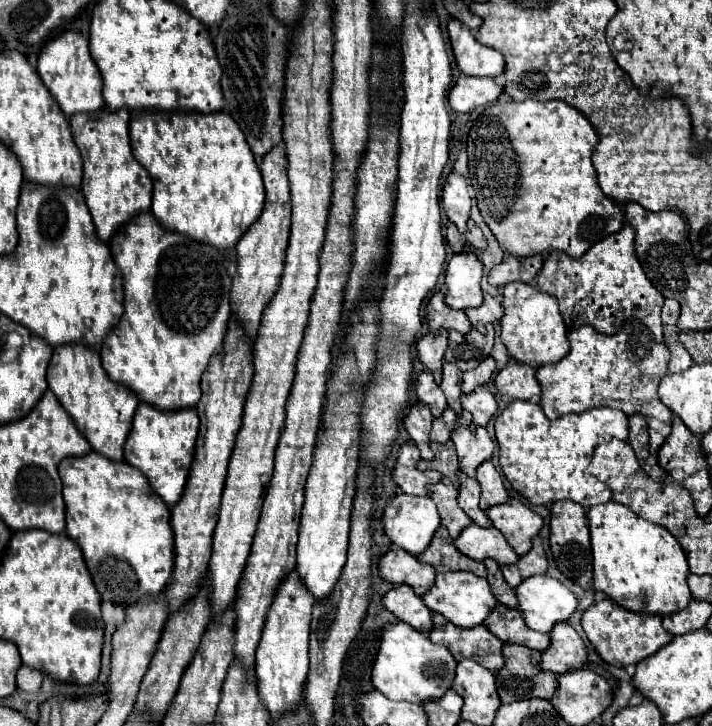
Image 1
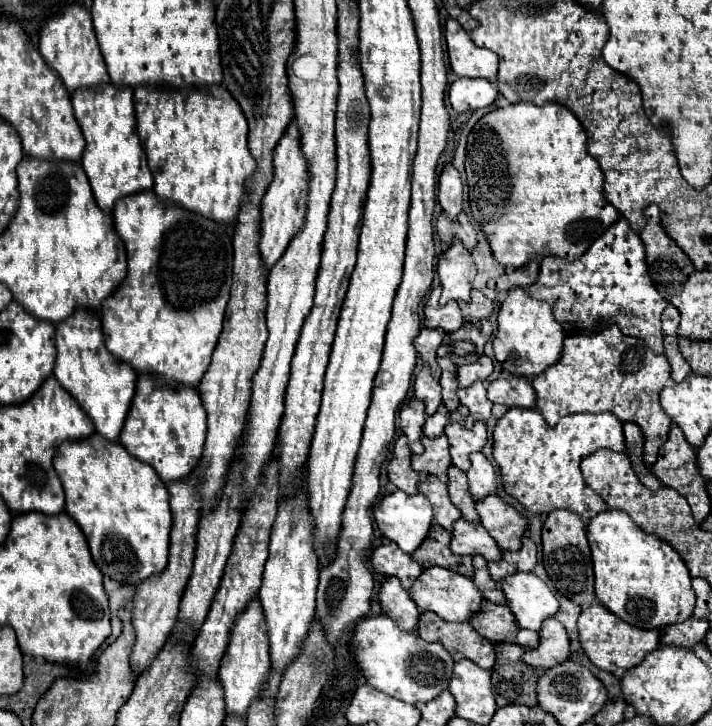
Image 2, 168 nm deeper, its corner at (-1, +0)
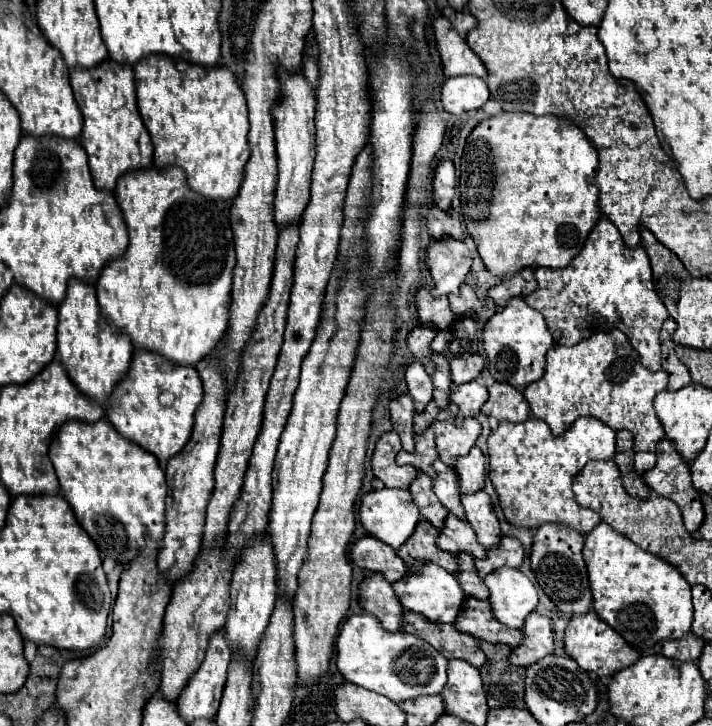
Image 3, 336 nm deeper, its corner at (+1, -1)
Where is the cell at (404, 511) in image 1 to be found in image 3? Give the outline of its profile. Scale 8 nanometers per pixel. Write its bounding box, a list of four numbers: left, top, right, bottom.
[360,488,420,550]

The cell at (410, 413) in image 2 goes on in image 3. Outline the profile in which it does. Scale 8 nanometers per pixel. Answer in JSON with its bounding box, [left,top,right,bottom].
[390,396,416,452]

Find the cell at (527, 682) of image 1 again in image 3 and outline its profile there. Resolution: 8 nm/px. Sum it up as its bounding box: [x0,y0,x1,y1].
[478,640,526,708]

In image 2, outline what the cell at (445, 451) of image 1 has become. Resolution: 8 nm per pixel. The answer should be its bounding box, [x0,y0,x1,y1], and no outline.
[412,435,450,481]

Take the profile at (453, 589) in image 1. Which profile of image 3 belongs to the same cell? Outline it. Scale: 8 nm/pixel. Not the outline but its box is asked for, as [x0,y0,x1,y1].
[392,564,466,624]

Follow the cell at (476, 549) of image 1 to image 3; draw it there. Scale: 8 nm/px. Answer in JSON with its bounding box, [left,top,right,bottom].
[436,514,486,558]

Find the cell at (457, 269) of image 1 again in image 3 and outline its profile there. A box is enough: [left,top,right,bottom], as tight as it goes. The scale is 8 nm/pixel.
[426,238,472,296]

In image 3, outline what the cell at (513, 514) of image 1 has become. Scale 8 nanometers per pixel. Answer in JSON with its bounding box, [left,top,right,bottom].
[462,490,502,548]

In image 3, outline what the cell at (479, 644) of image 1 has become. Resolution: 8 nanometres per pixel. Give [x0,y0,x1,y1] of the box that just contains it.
[402,612,486,668]

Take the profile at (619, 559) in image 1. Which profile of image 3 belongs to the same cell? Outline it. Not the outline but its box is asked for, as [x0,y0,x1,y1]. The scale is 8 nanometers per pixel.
[584,522,690,654]

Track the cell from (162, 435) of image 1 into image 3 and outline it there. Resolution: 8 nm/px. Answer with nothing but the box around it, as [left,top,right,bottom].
[108,350,202,460]

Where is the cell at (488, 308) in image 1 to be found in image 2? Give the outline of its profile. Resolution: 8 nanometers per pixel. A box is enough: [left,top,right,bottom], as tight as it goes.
[460,291,492,319]

